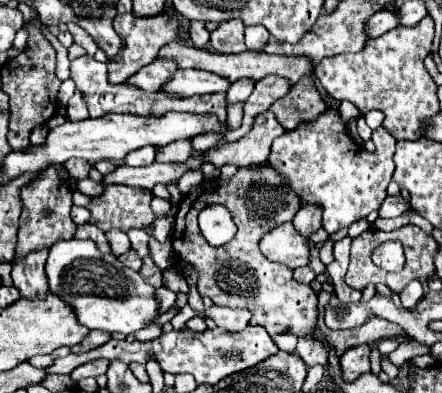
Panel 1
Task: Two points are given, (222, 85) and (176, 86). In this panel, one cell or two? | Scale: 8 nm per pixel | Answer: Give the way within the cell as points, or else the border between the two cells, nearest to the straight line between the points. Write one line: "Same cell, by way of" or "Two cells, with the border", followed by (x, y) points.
Same cell, by way of (199, 85)

